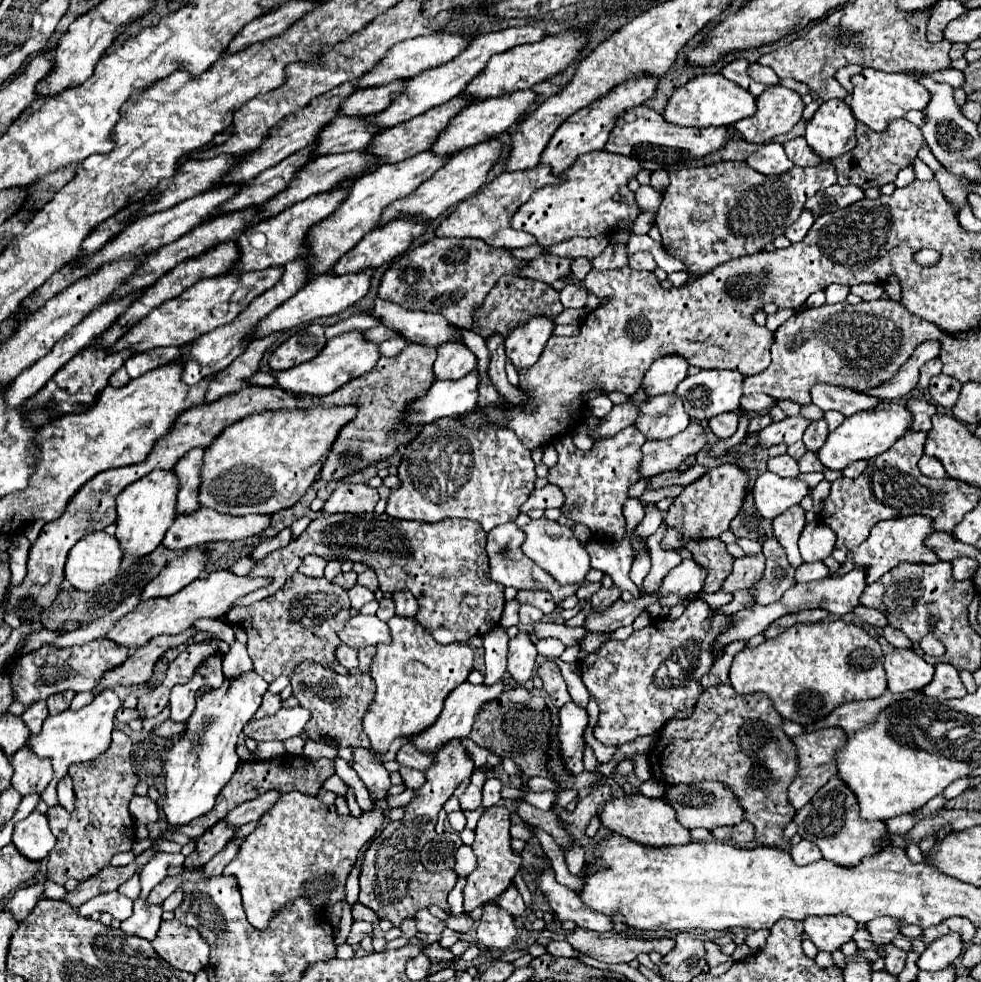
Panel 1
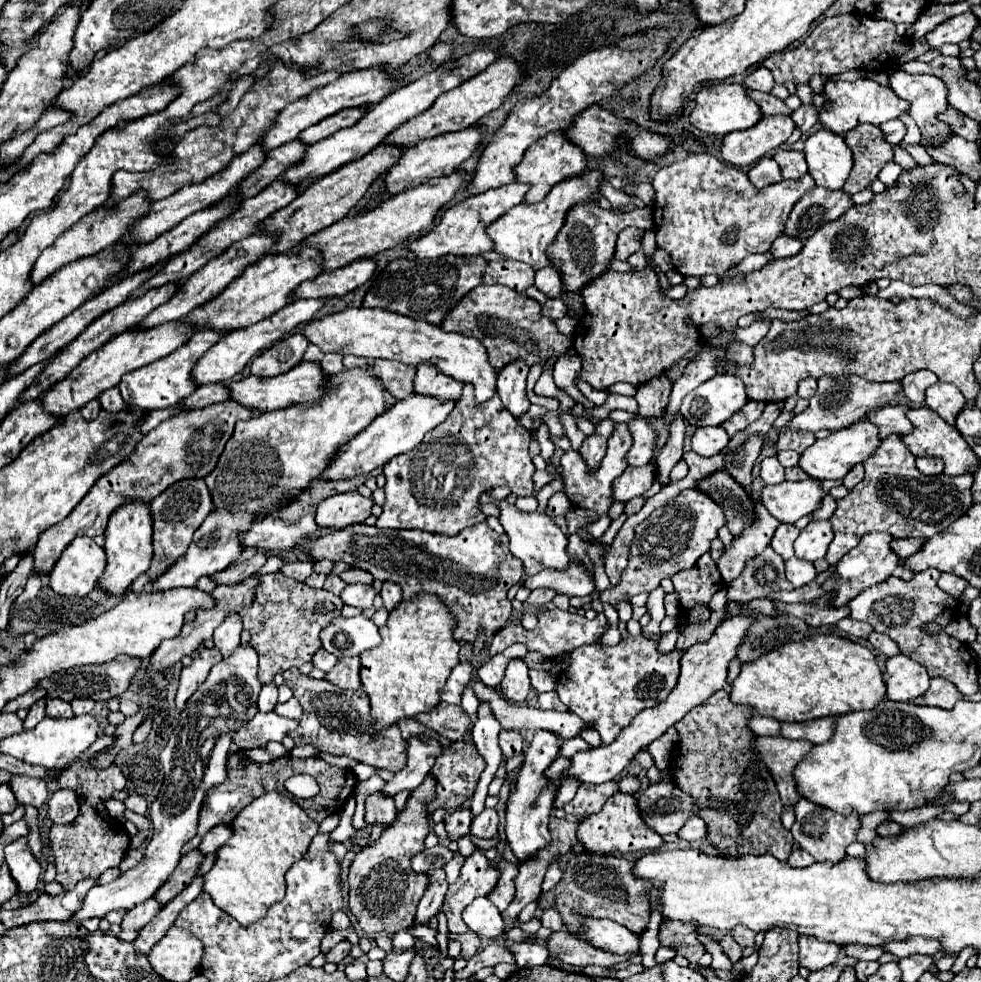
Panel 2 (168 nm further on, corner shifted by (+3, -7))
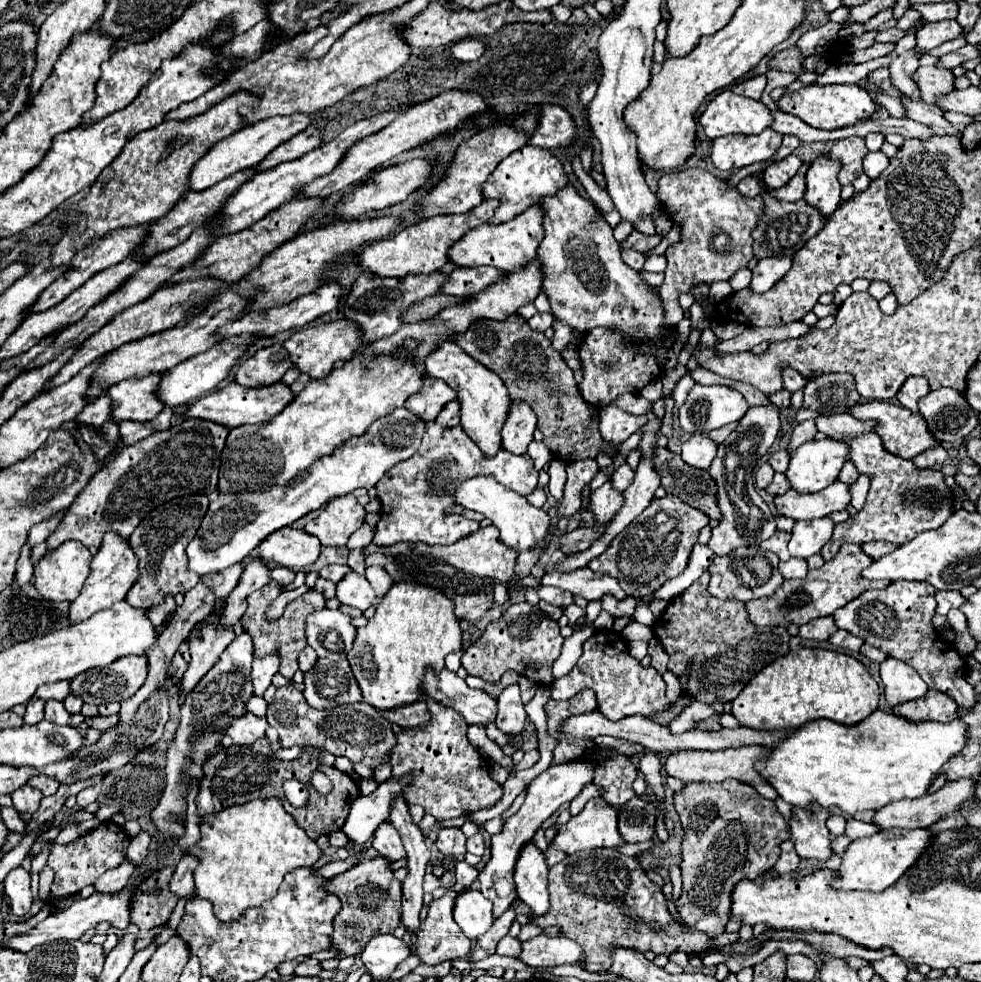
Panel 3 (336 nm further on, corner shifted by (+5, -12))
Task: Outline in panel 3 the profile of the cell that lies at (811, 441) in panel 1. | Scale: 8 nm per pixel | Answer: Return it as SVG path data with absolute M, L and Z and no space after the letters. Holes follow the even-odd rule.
M809 419L809 421L803 421L803 423L799 423L797 427L795 427L795 431L793 431L793 435L791 435L791 443L789 443L789 453L793 453L799 445L803 445L803 443L807 443L807 441L811 441L813 437L815 437L815 433L817 433L817 427L815 427L815 423Z

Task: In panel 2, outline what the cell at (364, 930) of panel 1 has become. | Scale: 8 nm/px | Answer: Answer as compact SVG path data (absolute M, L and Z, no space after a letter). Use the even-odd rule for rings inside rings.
M343 940L343 942L339 942L335 948L331 948L327 952L327 962L339 964L339 962L343 962L349 956L349 952L351 952L351 944L347 940Z

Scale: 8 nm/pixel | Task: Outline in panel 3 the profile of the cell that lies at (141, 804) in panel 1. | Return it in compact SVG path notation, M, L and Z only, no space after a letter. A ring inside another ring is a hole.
M141 831L137 837L131 839L131 843L129 843L127 849L127 859L131 863L135 863L135 867L143 865L145 857L147 857L147 851L149 851L149 841L151 841L151 837L145 831Z

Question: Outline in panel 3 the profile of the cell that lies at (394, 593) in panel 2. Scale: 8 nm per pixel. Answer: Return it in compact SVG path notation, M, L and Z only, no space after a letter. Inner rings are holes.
M367 567L367 569L365 569L365 577L367 577L367 581L371 583L371 587L375 589L375 593L377 593L379 599L381 599L381 597L389 591L389 587L393 585L393 579L389 579L389 573L387 573L387 571L381 571L381 567Z

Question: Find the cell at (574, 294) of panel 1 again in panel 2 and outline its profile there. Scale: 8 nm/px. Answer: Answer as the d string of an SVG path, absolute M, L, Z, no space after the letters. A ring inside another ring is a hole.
M551 298L543 304L543 314L557 320L557 318L563 318L563 316L569 316L569 308L563 304L563 300L559 298Z

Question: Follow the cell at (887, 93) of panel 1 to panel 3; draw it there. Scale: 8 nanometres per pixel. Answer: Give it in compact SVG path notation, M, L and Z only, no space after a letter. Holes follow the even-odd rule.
M807 85L799 91L787 93L777 101L777 107L791 113L815 129L841 129L853 125L859 119L867 119L877 109L869 93L859 85Z

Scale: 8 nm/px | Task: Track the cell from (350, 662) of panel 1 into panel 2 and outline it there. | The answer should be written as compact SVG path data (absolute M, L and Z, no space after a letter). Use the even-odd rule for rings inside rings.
M323 648L319 650L319 654L313 656L313 664L315 664L315 668L319 668L319 670L323 670L323 672L331 670L331 666L335 666L335 662L339 662L339 658L333 656L331 652L323 650Z

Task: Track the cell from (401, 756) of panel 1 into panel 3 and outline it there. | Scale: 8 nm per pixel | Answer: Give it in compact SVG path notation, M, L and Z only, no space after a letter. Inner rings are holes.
M293 685L279 687L273 701L267 705L267 723L279 731L279 741L283 747L299 745L299 747L321 747L331 755L347 757L351 763L365 763L367 767L375 769L383 761L389 761L391 749L395 747L395 733L387 719L379 715L375 707L369 703L355 703L355 705L341 705L329 711L317 711L307 705L301 691Z

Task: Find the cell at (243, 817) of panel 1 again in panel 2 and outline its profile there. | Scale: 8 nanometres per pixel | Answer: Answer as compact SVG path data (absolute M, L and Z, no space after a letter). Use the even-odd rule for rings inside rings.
M221 824L221 826L215 826L207 832L207 836L203 836L203 842L199 844L199 850L203 854L211 854L215 852L217 848L221 848L231 836L233 836L233 826L231 824Z

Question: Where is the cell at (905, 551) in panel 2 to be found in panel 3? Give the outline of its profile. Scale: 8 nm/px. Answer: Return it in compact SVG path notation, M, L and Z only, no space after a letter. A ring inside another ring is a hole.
M877 541L877 543L865 543L865 545L861 545L861 549L865 549L865 553L869 553L871 559L879 559L879 557L883 557L883 555L887 555L887 553L891 553L891 551L895 551L897 545Z

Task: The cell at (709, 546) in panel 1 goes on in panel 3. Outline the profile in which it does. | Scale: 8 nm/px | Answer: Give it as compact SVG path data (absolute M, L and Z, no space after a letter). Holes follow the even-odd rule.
M705 571L689 589L685 589L681 595L671 599L671 603L667 605L663 615L659 619L655 619L651 629L653 629L655 637L659 639L659 643L663 645L663 649L667 651L667 655L669 655L667 669L677 679L681 679L687 673L687 667L689 667L689 679L687 679L683 689L689 691L689 695L693 695L695 701L731 703L743 691L743 687L749 683L749 679L757 671L761 671L763 667L773 663L777 657L781 657L789 651L789 639L791 637L789 637L785 627L759 627L759 629L755 629L747 621L745 603L741 603L741 601L721 601L721 599L713 597L707 591L707 583L709 583L709 575Z

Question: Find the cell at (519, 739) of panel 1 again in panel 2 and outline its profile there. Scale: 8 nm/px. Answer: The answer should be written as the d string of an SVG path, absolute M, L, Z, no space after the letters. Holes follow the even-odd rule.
M441 702L429 714L419 714L417 720L453 742L467 738L473 728L471 716L461 706L453 706L453 704L445 704L445 702Z

